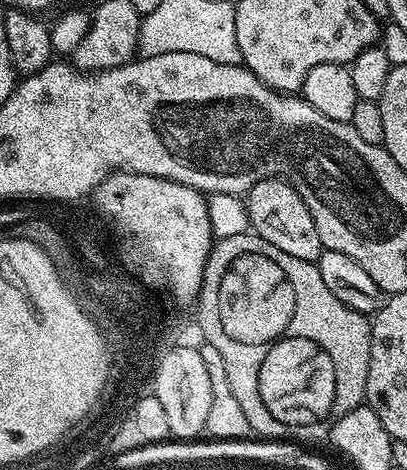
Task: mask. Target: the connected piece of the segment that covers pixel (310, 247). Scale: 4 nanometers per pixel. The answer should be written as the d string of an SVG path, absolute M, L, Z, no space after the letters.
M279 176L254 185L246 194L246 205L251 231L270 242L270 246L278 246L278 250L291 254L293 258L313 262L325 251L318 238L318 229L314 227L314 218L310 218L310 210L306 210L306 202L302 202L302 194Z

